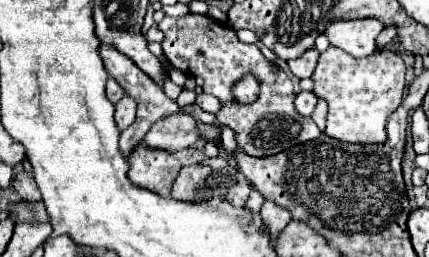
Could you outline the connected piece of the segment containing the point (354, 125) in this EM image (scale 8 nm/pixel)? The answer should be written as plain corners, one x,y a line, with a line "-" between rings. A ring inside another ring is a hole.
329,45
329,49
325,53
321,53
317,69
311,79
313,79
313,93
319,99
325,99
329,105
327,129
325,129
325,133
329,137
335,137
345,143
381,143
381,141
385,141
387,117
401,105
403,91
405,91
405,63
395,51
391,51
387,47
377,47
377,51
371,53
369,57
357,59
357,57
351,57
349,53
345,53
343,49

